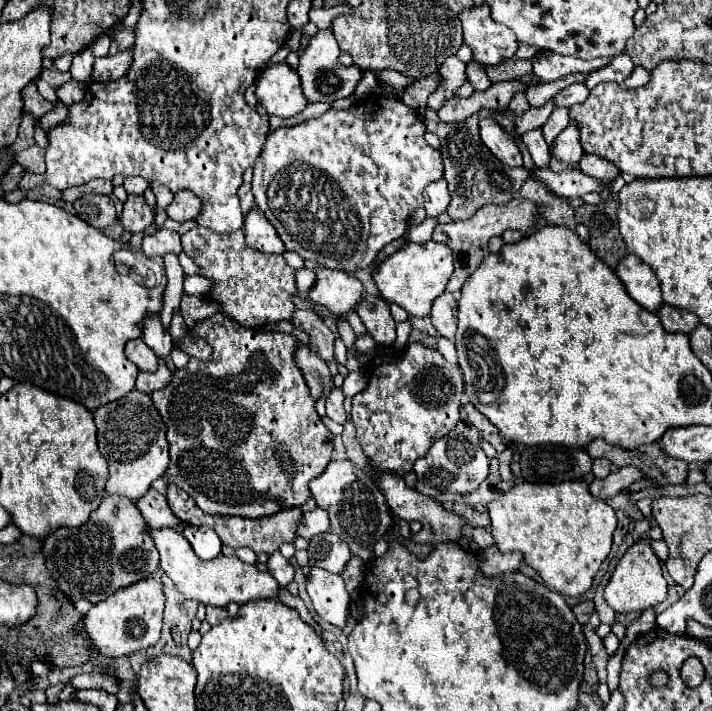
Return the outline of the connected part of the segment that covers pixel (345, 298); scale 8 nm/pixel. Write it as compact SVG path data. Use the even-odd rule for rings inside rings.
M321 268L317 272L317 280L309 290L309 298L313 302L323 304L337 316L353 310L359 304L361 294L363 286L353 274L329 268Z

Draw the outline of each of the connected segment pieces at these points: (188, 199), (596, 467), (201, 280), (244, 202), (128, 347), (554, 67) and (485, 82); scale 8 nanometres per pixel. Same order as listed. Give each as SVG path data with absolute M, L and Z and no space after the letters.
M189 190L177 192L173 202L167 208L167 216L177 222L195 220L195 216L199 216L199 212L201 212L201 198Z
M607 458L593 460L593 474L595 478L607 478L611 474L611 462Z
M185 276L185 282L183 282L183 290L189 294L189 296L197 296L201 300L209 300L209 292L213 292L213 280L211 278L205 278L205 276Z
M241 184L239 188L239 200L241 200L241 210L243 214L247 214L253 208L253 194L251 194L251 186L249 184Z
M143 338L129 340L129 342L125 344L125 354L127 354L127 358L129 358L139 370L147 370L147 372L155 372L155 370L157 370L157 356L155 356L155 352L143 342Z
M537 52L533 56L533 74L539 76L541 80L555 80L561 78L565 74L573 74L573 72L593 72L597 68L603 68L605 64L609 64L609 60L577 60L573 56L559 56L559 54L551 54L551 52Z
M471 60L471 62L467 64L467 78L469 78L471 86L473 86L476 91L484 91L492 84L486 74L484 66L479 64L479 62L475 62L475 60Z

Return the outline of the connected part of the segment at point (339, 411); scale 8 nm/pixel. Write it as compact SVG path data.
M335 388L327 398L327 416L337 424L345 424L345 418L347 418L347 414L343 410L343 400L345 400L345 396L339 388Z

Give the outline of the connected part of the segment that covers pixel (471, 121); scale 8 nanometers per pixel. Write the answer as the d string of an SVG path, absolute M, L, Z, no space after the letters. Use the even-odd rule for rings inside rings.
M427 108L423 114L423 122L427 126L427 132L433 132L441 140L441 156L445 166L445 180L449 184L451 204L447 208L447 214L453 220L467 220L471 218L479 208L487 204L507 204L515 192L519 192L521 184L529 178L527 168L511 168L495 160L495 156L489 152L489 148L479 138L479 114L469 116L461 124L445 124L437 118L437 112Z

